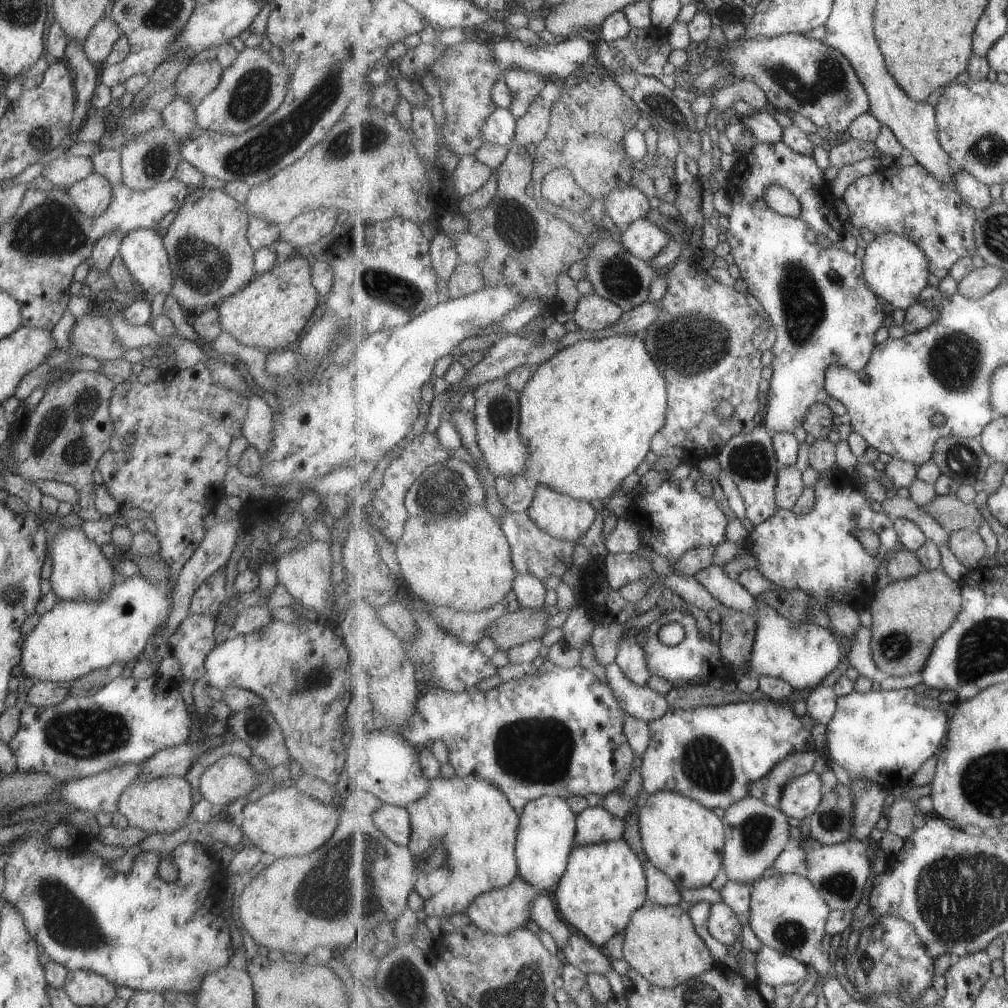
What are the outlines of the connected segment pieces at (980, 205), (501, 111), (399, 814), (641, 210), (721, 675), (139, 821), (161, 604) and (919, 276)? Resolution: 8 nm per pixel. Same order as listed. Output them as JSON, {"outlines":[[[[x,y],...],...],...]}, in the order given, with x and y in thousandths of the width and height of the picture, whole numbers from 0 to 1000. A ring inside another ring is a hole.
{"outlines":[[[[951,164],[948,168],[946,183],[956,199],[969,209],[973,210],[982,206],[988,199],[984,192],[984,186],[979,185],[976,181],[971,181],[962,169],[954,168]]],[[[495,106],[479,125],[478,133],[485,141],[508,145],[512,140],[514,119],[506,108]]],[[[383,797],[370,812],[387,833],[406,840],[410,832],[410,811],[405,801]]],[[[632,186],[611,187],[600,198],[601,215],[621,227],[635,216],[642,216],[646,210],[645,196]]],[[[672,600],[668,605],[659,605],[656,611],[649,618],[641,621],[639,625],[643,629],[638,642],[641,645],[645,667],[667,677],[669,684],[702,680],[706,675],[716,675],[718,678],[724,675],[730,677],[734,675],[732,665],[720,657],[720,653],[716,649],[715,637],[712,639],[706,637],[705,629],[701,632],[696,631],[694,621],[692,621],[692,613],[682,603],[676,603]],[[667,617],[675,618],[682,627],[680,634],[672,641],[663,641],[655,635],[655,625]]],[[[163,770],[151,774],[141,772],[141,776],[133,776],[119,788],[117,802],[130,819],[151,826],[173,825],[182,821],[188,813],[188,807],[192,802],[190,786],[190,780],[184,771]]],[[[135,569],[118,572],[101,595],[59,595],[52,605],[40,611],[38,621],[25,631],[20,653],[23,668],[34,677],[42,675],[70,679],[93,665],[106,665],[115,657],[124,661],[129,656],[136,656],[144,646],[147,633],[153,631],[156,624],[163,625],[165,621],[171,605],[171,591],[165,586],[165,581],[157,577],[151,579],[140,569]]],[[[882,230],[871,233],[862,242],[858,253],[858,265],[861,280],[867,290],[885,302],[888,307],[902,309],[915,295],[915,290],[923,282],[925,258],[919,248],[903,232]]]]}

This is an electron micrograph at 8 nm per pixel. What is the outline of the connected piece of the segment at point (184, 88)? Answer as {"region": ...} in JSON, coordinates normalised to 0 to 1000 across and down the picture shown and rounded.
{"region":[[[214,58],[201,63],[188,61],[173,81],[176,95],[191,106],[196,105],[204,97],[204,93],[208,93],[218,83],[220,71],[222,68]]]}

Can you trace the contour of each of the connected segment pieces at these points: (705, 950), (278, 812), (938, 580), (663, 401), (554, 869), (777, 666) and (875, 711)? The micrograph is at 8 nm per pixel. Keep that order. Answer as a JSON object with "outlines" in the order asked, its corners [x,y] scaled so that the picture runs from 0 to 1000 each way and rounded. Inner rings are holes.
{"outlines":[[[[642,897],[629,908],[621,923],[620,952],[641,968],[645,975],[658,980],[673,979],[704,964],[711,958],[702,937],[692,926],[684,905],[675,898],[651,899]]],[[[274,782],[253,796],[246,796],[238,819],[243,835],[260,843],[270,852],[301,849],[312,845],[331,827],[337,812],[336,795],[321,798],[293,782]]],[[[937,564],[927,567],[917,565],[914,570],[901,575],[884,575],[875,586],[869,587],[863,594],[865,601],[865,649],[871,662],[883,672],[899,672],[914,667],[925,653],[931,635],[946,622],[950,611],[957,602],[955,581],[946,575]]],[[[611,331],[599,337],[582,336],[577,337],[574,341],[563,343],[559,347],[555,347],[550,355],[546,355],[541,361],[535,363],[531,369],[530,375],[524,379],[522,386],[518,391],[518,416],[517,416],[517,431],[518,438],[524,440],[526,444],[526,452],[524,452],[524,464],[521,470],[530,472],[536,480],[542,480],[546,484],[552,484],[560,490],[565,490],[570,494],[581,494],[581,496],[596,496],[603,497],[605,494],[616,489],[615,484],[617,478],[631,469],[633,462],[637,458],[641,458],[648,446],[649,436],[663,421],[663,409],[665,409],[665,387],[663,379],[661,379],[661,371],[657,371],[656,363],[649,359],[649,355],[645,353],[641,339],[636,332]]],[[[538,790],[522,800],[514,831],[513,847],[517,870],[543,885],[544,881],[555,878],[562,868],[565,851],[572,838],[573,812],[563,793],[558,790]]],[[[752,594],[752,631],[750,631],[750,637],[748,637],[746,655],[744,655],[744,661],[742,661],[742,670],[748,670],[752,673],[759,670],[776,673],[776,675],[784,677],[784,679],[786,679],[792,687],[796,687],[796,685],[809,685],[815,680],[815,677],[817,677],[821,671],[823,671],[823,667],[827,667],[829,663],[832,663],[834,660],[838,660],[839,649],[835,637],[832,633],[832,629],[829,629],[825,623],[817,623],[804,617],[788,617],[788,615],[783,615],[782,613],[776,611],[776,609],[774,609],[774,607],[768,603],[770,602],[768,600],[769,597],[766,599],[766,601],[763,601],[762,599],[759,599],[755,594]]],[[[895,683],[889,685],[872,685],[863,687],[845,687],[832,692],[832,700],[827,714],[820,720],[820,738],[824,743],[824,756],[834,759],[845,772],[861,772],[871,774],[887,784],[895,777],[903,778],[905,772],[920,754],[931,748],[935,736],[941,730],[943,724],[942,712],[935,704],[922,703],[913,700],[913,690],[909,685]]]]}

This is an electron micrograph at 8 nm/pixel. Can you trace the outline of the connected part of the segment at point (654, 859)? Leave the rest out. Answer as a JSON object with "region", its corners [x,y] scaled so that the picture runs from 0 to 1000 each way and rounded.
{"region":[[[657,784],[645,790],[635,804],[635,813],[636,831],[645,854],[673,880],[692,882],[711,873],[719,860],[722,827],[720,815],[706,802],[675,786]]]}

